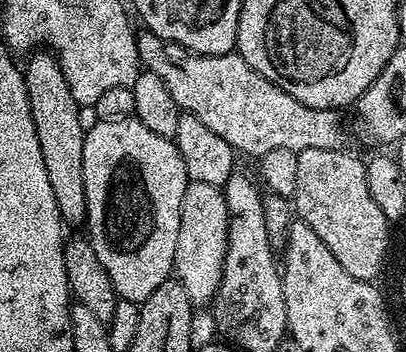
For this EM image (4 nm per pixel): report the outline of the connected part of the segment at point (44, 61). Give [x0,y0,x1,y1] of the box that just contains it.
[23,49,87,225]

